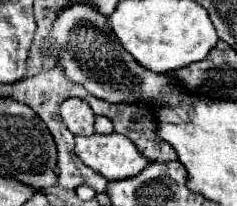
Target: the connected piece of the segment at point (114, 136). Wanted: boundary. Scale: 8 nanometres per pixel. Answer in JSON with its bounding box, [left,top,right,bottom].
[75,133,149,181]

